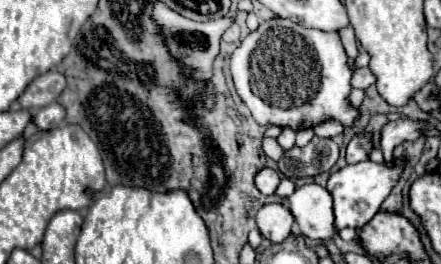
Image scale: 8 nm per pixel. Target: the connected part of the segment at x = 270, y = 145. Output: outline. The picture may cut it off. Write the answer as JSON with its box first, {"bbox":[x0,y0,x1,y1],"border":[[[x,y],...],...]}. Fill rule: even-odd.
{"bbox":[262,137,282,161],"border":[[[266,137],[264,141],[262,141],[262,147],[264,147],[264,153],[270,157],[270,159],[274,159],[274,161],[278,161],[280,157],[282,157],[282,147],[276,143],[276,139],[270,139],[270,137]]]}

